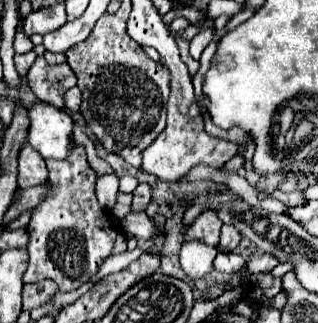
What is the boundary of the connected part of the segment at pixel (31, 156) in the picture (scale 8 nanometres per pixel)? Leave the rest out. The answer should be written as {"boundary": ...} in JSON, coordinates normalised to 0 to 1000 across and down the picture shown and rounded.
{"boundary":[[[75,443],[57,474],[57,579],[138,573],[145,560],[151,560],[151,523],[138,492],[113,461],[94,461],[94,449]]]}

